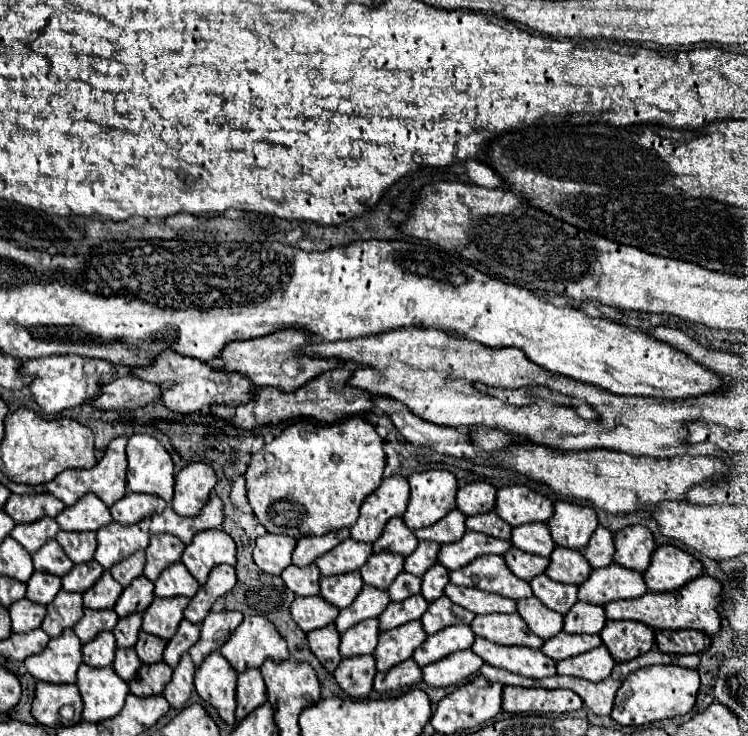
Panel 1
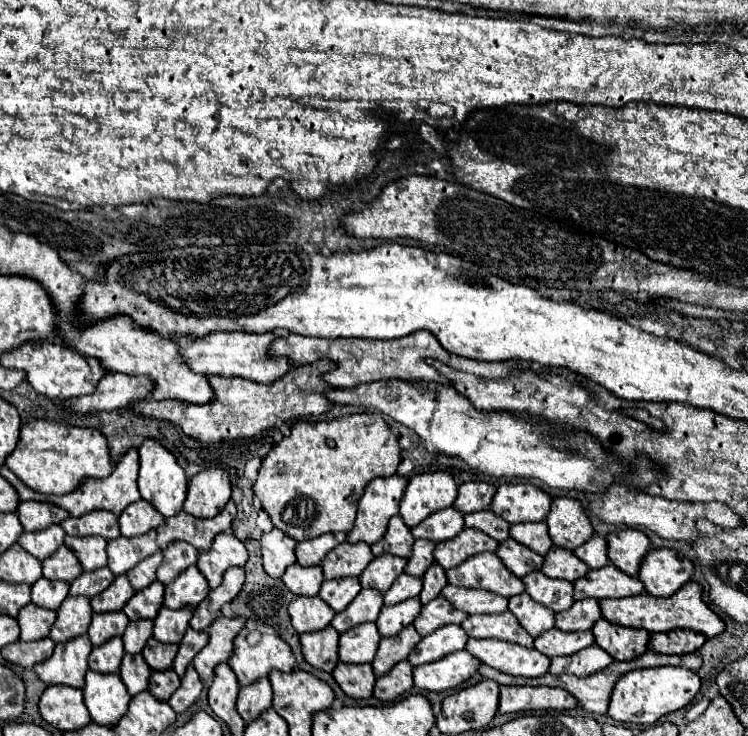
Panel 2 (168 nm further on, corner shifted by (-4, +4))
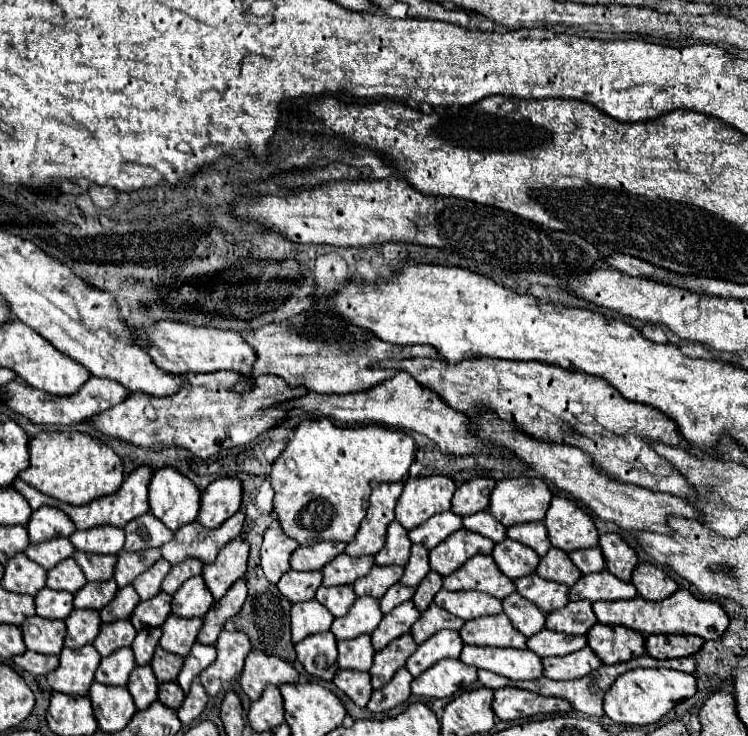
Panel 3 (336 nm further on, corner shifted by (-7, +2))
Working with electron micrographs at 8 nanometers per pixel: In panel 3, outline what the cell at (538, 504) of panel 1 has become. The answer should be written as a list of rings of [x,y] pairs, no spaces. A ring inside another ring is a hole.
[[[512,478],[496,484],[490,496],[490,514],[506,528],[536,522],[546,516],[552,492],[540,478]]]

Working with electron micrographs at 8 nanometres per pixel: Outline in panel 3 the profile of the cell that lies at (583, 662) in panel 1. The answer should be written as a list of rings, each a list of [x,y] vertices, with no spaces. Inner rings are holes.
[[[586,646],[574,654],[568,654],[568,656],[544,658],[542,662],[544,662],[544,676],[548,676],[552,680],[582,678],[602,664],[602,660],[594,654],[594,650],[590,646]]]

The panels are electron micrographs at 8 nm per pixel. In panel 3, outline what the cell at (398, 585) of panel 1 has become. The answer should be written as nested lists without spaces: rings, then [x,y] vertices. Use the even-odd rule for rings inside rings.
[[[394,584],[382,598],[380,598],[380,608],[382,608],[382,612],[386,614],[386,612],[390,612],[392,608],[396,608],[396,606],[400,606],[402,602],[408,602],[408,600],[412,600],[412,596],[414,596],[414,592],[416,592],[416,588],[408,588],[408,586],[404,586],[404,584]]]

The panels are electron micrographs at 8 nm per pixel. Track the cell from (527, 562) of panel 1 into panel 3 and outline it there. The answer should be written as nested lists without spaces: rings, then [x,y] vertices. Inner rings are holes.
[[[510,538],[496,544],[492,558],[496,560],[502,574],[506,574],[512,580],[534,574],[536,564],[540,562],[540,556],[532,548],[516,542],[516,540],[510,540]]]

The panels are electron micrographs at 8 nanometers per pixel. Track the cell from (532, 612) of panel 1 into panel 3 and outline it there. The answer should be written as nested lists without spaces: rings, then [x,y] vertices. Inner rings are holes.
[[[518,592],[504,598],[502,606],[504,606],[504,614],[510,618],[512,626],[528,638],[534,636],[536,632],[540,632],[546,624],[546,614],[540,608],[536,608],[536,604],[522,598]]]

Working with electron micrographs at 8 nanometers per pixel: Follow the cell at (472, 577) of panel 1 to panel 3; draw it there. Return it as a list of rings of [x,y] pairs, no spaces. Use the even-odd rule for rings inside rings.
[[[474,556],[456,572],[444,578],[446,590],[478,590],[496,598],[506,598],[516,592],[516,586],[504,576],[492,556]]]

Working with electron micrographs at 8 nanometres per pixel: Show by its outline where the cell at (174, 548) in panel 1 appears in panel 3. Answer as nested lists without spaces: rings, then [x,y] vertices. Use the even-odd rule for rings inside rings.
[[[186,558],[180,564],[174,564],[172,570],[166,574],[164,582],[162,582],[162,590],[168,594],[174,594],[188,578],[198,576],[202,572],[202,562],[198,558]]]

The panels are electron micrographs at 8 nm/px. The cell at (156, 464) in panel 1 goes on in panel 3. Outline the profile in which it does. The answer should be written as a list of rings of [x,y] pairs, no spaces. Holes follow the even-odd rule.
[[[174,466],[154,470],[148,484],[150,512],[170,530],[194,522],[200,506],[200,490]]]

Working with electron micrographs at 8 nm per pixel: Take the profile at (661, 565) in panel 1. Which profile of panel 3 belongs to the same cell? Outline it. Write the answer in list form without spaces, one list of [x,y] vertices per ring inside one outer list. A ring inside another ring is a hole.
[[[644,562],[644,564],[636,566],[636,570],[632,574],[632,584],[638,590],[638,596],[642,596],[646,600],[664,600],[678,590],[676,580],[672,580],[664,572],[664,568],[656,566],[652,562]]]

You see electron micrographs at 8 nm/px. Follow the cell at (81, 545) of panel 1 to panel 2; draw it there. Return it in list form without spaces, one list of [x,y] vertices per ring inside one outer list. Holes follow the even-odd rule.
[[[67,536],[65,546],[77,556],[85,572],[93,572],[97,568],[107,566],[107,540],[101,540],[99,536],[89,536],[85,540],[73,540],[73,536]]]

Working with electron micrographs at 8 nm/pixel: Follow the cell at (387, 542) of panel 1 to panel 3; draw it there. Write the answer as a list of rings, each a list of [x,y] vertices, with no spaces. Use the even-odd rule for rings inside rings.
[[[398,520],[390,522],[388,534],[386,534],[386,544],[384,548],[376,554],[376,564],[378,566],[388,566],[388,564],[400,564],[404,566],[410,558],[410,540],[406,530]]]

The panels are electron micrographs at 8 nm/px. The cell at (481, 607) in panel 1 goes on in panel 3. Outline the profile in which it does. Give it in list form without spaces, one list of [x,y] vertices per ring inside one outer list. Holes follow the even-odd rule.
[[[440,590],[434,598],[434,602],[452,612],[454,616],[462,620],[472,620],[476,616],[486,614],[500,614],[502,612],[502,600],[488,596],[484,592],[448,592]]]

